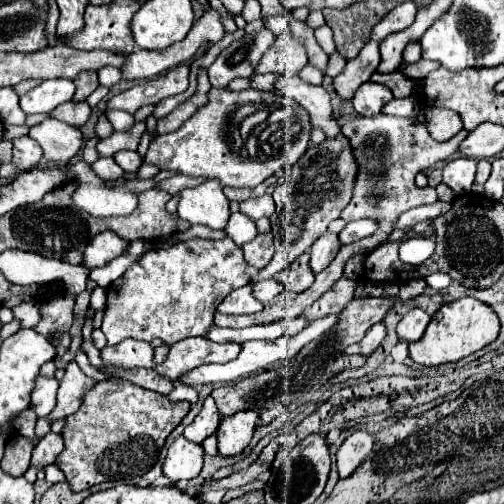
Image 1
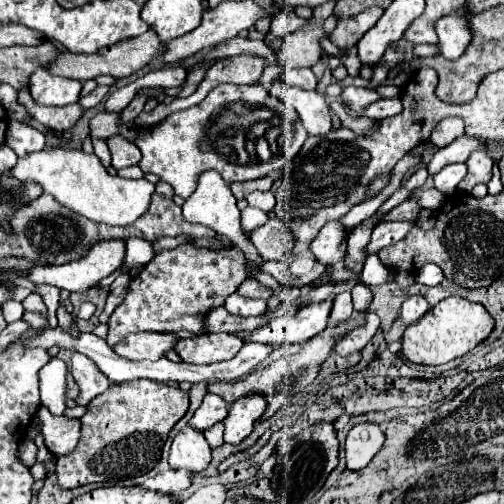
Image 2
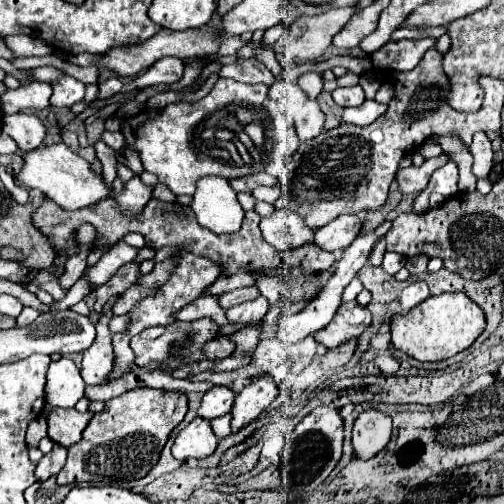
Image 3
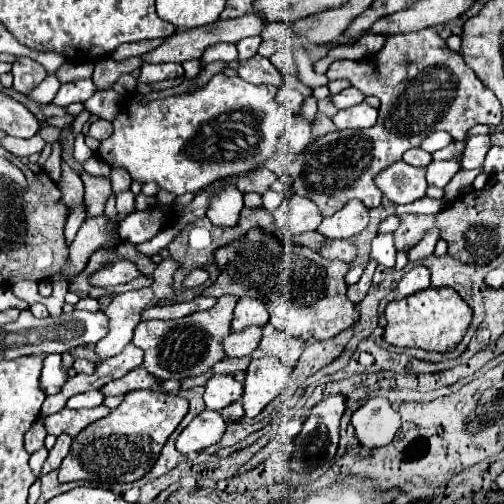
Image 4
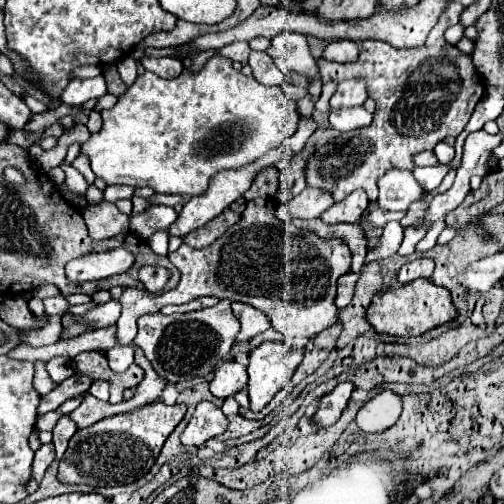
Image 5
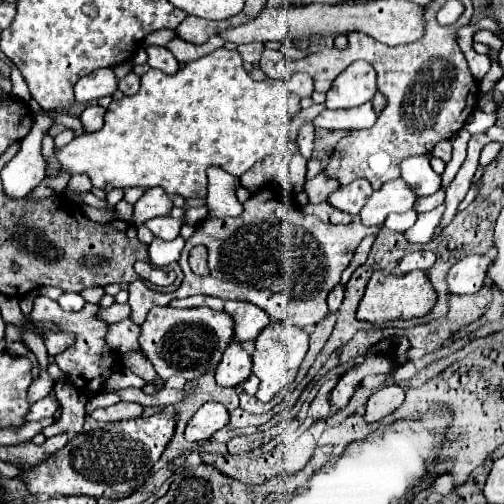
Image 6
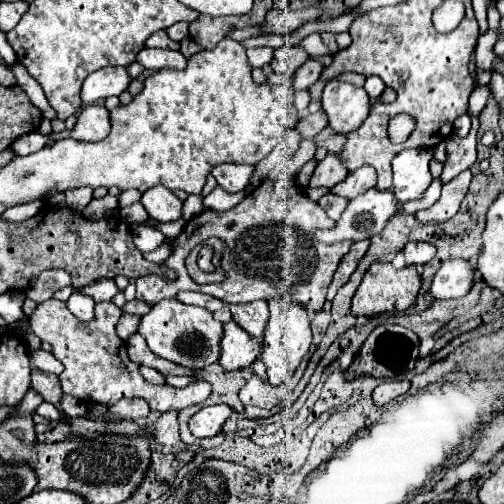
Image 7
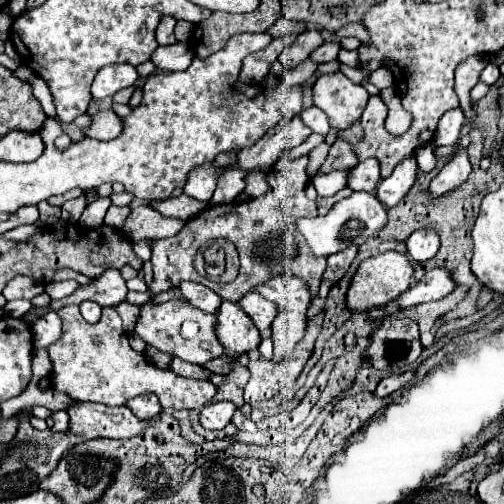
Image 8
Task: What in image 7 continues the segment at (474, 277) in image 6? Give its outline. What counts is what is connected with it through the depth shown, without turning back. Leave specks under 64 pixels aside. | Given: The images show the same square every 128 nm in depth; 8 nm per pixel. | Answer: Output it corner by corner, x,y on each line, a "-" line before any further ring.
456,258
442,264
442,268
436,272
430,296
436,300
444,298
462,298
466,296
474,286
474,268
468,264
468,260

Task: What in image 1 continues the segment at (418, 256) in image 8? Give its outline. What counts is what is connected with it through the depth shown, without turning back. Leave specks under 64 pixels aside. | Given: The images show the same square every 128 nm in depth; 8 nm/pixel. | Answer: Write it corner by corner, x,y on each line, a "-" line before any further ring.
412,310
398,322
398,338
404,342
416,342
422,338
426,326
430,322
430,316
424,310

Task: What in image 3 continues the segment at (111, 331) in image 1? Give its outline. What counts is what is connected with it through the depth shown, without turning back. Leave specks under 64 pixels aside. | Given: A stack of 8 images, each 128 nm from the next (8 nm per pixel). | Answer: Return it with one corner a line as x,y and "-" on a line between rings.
182,254
182,256
176,256
176,264
174,264
174,270
170,272
170,278
158,288
158,292
154,296
148,296
148,298
142,298
130,312
130,324
126,326
124,332
120,334
114,334
112,336
112,344
115,352
114,370
112,370
112,380
122,376
124,372
128,372
128,364
134,362
134,354
130,350
130,338
138,332
142,332
144,328
148,326
160,326
160,324
172,324
174,322
174,314
184,308
186,304
190,304
192,300
204,296
206,288
212,286
216,282
218,276
222,276
224,268
216,262
212,262
210,258
204,258
204,256
196,256
196,254

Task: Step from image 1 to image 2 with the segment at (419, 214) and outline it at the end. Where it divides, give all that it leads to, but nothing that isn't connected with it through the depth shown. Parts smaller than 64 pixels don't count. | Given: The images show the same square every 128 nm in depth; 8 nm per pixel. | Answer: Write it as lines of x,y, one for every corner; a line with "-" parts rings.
398,220
398,222
380,222
380,224
376,224
374,230
372,230
372,240
368,244
366,254
378,252
384,246
400,242
412,230
412,226
414,226
412,220

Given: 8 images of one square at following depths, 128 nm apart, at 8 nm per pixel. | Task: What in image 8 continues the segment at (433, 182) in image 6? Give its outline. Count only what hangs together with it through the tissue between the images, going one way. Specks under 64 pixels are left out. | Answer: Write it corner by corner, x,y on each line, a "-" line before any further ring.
408,156
408,160
402,160
394,168
390,178
386,178
378,184
376,196
380,198
382,204
396,206
410,192
410,188
416,184
416,176
418,176
416,156

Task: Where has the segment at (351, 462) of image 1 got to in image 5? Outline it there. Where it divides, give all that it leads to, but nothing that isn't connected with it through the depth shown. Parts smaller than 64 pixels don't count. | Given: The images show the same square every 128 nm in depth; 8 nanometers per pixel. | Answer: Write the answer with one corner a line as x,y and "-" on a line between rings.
382,390
358,410
356,424
364,432
380,434
398,422
400,412
402,412
400,396
396,396
390,390

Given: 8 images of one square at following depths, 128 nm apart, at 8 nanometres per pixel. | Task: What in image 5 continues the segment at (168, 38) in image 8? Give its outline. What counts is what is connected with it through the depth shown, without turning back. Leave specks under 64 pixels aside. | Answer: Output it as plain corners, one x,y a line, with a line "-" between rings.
142,58
142,66
154,72
160,78
176,78
184,70
182,60
178,58

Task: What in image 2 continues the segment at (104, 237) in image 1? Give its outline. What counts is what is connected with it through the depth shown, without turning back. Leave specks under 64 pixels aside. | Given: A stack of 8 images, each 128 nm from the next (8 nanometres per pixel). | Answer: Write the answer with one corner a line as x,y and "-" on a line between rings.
120,238
104,240
100,244
94,244
90,252
76,262
64,266
36,268
26,278
34,284
50,284
68,292
90,290
120,266
120,262
124,260
124,252
126,244

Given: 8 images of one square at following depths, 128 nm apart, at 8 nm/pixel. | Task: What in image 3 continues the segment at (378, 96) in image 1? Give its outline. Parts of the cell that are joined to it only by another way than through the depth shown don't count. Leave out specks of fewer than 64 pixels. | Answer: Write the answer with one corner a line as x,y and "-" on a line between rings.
350,86
350,88
336,88
332,92
334,102
338,106
360,106
366,98
364,98
364,90
360,86

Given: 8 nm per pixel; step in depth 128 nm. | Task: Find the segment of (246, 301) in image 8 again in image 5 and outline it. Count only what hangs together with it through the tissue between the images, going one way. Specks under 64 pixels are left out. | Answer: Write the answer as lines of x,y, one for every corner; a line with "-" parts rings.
232,302
232,312
240,320
240,326
242,326
240,332
238,332
238,336
236,336
238,342
250,340
256,334
260,334
260,332
264,332
264,330
270,328
268,316
264,316
264,312
260,312
258,308
252,308
250,304

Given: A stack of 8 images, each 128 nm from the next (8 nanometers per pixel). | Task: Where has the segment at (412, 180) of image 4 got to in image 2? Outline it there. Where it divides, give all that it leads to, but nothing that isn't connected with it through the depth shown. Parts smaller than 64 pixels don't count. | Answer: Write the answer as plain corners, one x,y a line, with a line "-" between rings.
462,134
462,136
456,138
452,144
440,148
440,150
434,154
434,158
432,158
430,164
428,164
428,172
430,172
430,174
436,174
436,172
442,170
446,164
466,162
468,156
472,154
472,150
482,148
482,146
484,146
484,140
476,140
474,136

